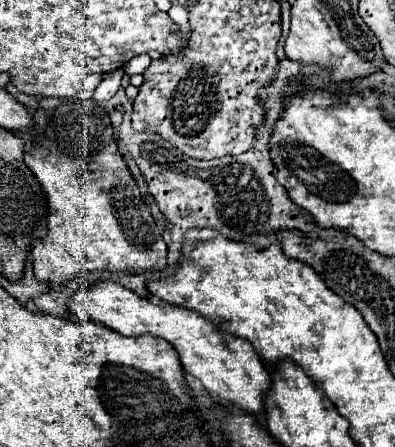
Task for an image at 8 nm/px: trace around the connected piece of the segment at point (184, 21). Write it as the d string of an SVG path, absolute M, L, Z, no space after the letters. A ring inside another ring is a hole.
M184 4L173 5L168 14L181 27L181 31L183 31L181 46L186 46L191 36L191 28L188 21L189 8L185 7Z

